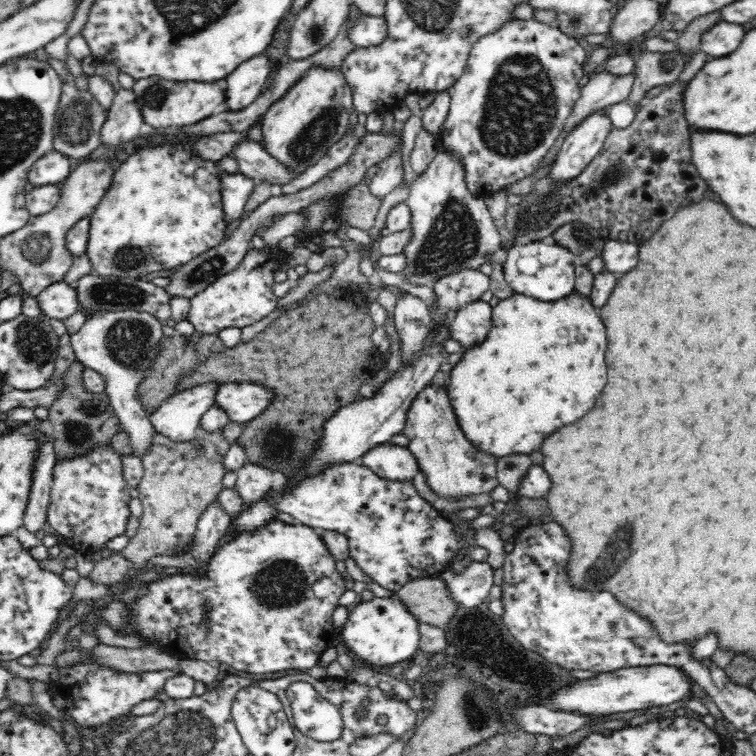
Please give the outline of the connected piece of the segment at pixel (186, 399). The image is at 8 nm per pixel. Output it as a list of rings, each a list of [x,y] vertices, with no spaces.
[[[219,382],[182,389],[149,416],[157,434],[172,442],[192,442],[200,433],[199,420],[214,404]]]

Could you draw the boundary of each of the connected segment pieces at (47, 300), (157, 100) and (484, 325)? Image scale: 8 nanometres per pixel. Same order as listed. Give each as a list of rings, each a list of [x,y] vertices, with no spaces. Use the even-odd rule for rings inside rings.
[[[62,280],[46,288],[38,297],[38,306],[43,318],[48,320],[66,320],[78,311],[76,290]]]
[[[155,77],[138,80],[132,93],[139,107],[146,129],[168,129],[196,124],[214,114],[214,110],[225,102],[226,90],[222,82],[218,83],[172,83]]]
[[[482,300],[466,304],[455,313],[454,318],[449,322],[449,338],[458,342],[463,352],[470,348],[476,348],[488,338],[488,332],[492,328],[492,307]]]

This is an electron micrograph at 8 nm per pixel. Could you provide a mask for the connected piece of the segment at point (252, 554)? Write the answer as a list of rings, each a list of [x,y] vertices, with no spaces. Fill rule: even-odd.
[[[275,520],[223,541],[211,566],[206,567],[206,576],[175,573],[146,585],[147,595],[130,602],[132,617],[137,622],[139,636],[180,659],[218,660],[248,674],[308,670],[317,665],[321,652],[333,645],[338,635],[332,612],[340,605],[340,596],[347,589],[336,563],[321,530]],[[204,609],[210,609],[206,621],[201,615]]]

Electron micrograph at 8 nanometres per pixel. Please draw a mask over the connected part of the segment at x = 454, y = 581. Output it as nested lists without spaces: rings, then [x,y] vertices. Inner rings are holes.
[[[472,562],[464,570],[446,568],[438,576],[457,608],[474,608],[489,597],[494,586],[493,571],[488,563]]]

